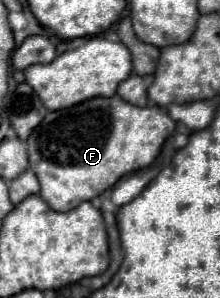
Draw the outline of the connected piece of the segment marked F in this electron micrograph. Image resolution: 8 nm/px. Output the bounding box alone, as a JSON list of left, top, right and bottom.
[27,97,175,211]

